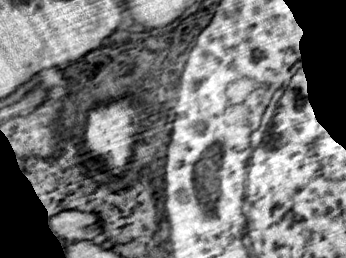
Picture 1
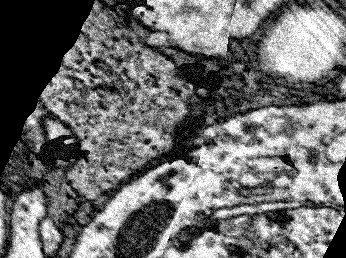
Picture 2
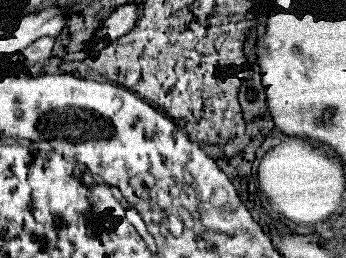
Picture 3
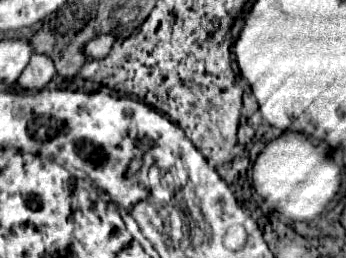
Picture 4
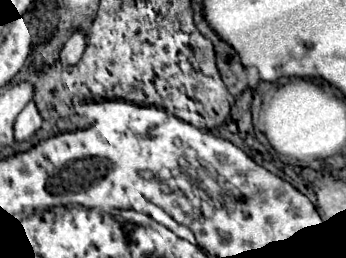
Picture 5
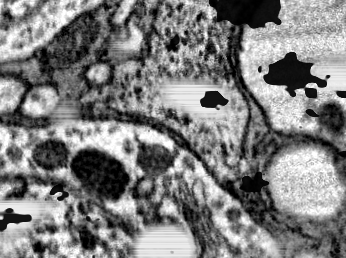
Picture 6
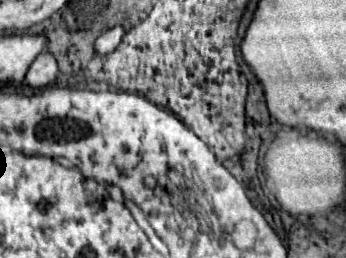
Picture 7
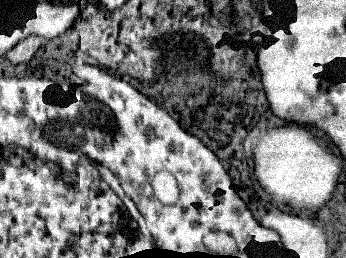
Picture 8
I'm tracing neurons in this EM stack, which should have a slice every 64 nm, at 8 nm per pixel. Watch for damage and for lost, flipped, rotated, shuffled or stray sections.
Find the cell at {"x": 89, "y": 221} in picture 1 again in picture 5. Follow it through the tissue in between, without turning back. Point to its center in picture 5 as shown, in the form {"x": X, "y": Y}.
{"x": 75, "y": 47}

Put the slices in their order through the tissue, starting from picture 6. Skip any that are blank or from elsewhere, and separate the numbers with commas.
6, 4, 7, 5, 3, 2, 8, 1

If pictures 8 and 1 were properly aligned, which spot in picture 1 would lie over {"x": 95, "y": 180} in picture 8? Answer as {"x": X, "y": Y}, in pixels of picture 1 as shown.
{"x": 265, "y": 153}

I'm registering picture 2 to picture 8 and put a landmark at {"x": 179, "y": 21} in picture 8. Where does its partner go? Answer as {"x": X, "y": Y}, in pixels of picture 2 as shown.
{"x": 117, "y": 95}

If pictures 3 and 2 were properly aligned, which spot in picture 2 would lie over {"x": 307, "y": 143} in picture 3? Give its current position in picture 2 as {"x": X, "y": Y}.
{"x": 267, "y": 22}

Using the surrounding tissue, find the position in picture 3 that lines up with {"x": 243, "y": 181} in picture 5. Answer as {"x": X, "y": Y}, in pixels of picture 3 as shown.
{"x": 222, "y": 215}

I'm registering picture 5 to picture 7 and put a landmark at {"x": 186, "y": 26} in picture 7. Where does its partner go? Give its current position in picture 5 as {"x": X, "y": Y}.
{"x": 138, "y": 20}

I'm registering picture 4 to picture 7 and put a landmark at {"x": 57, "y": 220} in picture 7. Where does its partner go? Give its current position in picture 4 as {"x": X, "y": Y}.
{"x": 47, "y": 215}

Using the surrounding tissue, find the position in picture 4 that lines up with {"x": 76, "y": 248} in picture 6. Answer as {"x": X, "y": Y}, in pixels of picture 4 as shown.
{"x": 61, "y": 226}

